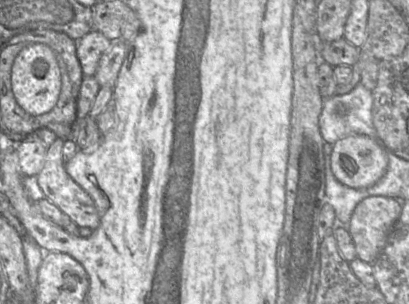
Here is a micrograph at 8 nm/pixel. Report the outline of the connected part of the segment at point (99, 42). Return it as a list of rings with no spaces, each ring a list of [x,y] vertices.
[[[91,30],[77,41],[76,53],[83,76],[95,76],[99,61],[111,44],[111,40],[96,30]]]

